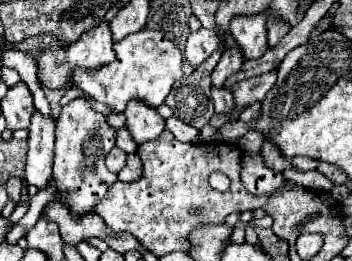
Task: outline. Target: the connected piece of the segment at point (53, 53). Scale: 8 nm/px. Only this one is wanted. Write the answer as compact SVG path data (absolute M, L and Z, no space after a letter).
M98 24L92 30L88 30L86 34L82 34L80 40L76 40L74 44L66 46L66 48L44 48L40 52L38 58L38 84L50 90L62 90L72 86L72 72L74 68L84 68L88 72L110 64L114 60L114 50L112 50L112 34L108 24Z

